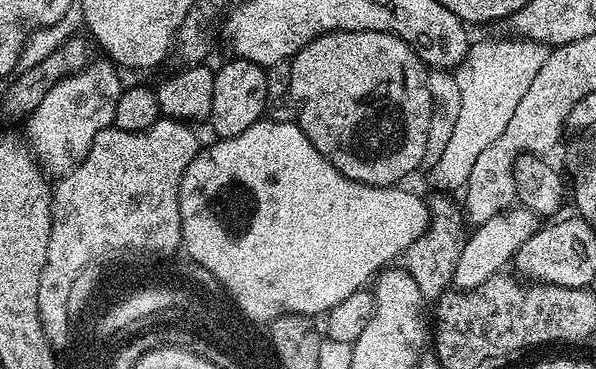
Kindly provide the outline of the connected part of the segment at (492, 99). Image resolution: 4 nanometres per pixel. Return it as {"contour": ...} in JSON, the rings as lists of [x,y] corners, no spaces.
{"contour":[[[523,38],[511,39],[473,43],[464,60],[454,69],[459,93],[462,94],[458,122],[438,162],[426,168],[430,189],[437,193],[456,194],[468,183],[478,154],[482,154],[482,150],[486,150],[486,146],[490,146],[490,142],[494,142],[494,138],[506,130],[518,102],[522,102],[538,70],[542,70],[542,62],[546,62],[549,45]]]}

